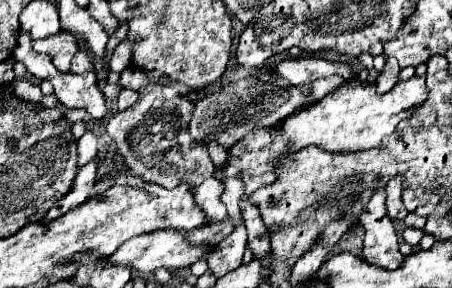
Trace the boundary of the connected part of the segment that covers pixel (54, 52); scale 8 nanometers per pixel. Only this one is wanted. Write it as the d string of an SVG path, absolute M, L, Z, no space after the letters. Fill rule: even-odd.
M59 31L53 37L47 37L47 39L41 39L41 41L33 41L33 45L35 45L35 49L39 53L47 53L51 57L53 65L59 71L67 73L69 65L71 65L71 59L79 49L79 39L77 39L77 35L73 35L69 31Z

